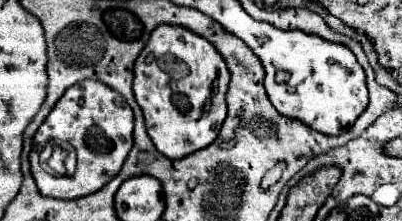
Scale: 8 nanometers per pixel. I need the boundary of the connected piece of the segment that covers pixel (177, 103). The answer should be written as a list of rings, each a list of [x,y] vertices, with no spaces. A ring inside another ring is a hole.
[[[176,25],[154,29],[134,67],[134,95],[144,111],[154,147],[168,159],[184,159],[208,147],[226,119],[228,81],[226,63],[210,41]],[[176,62],[182,65],[179,67]],[[169,69],[172,73],[166,72]]]

